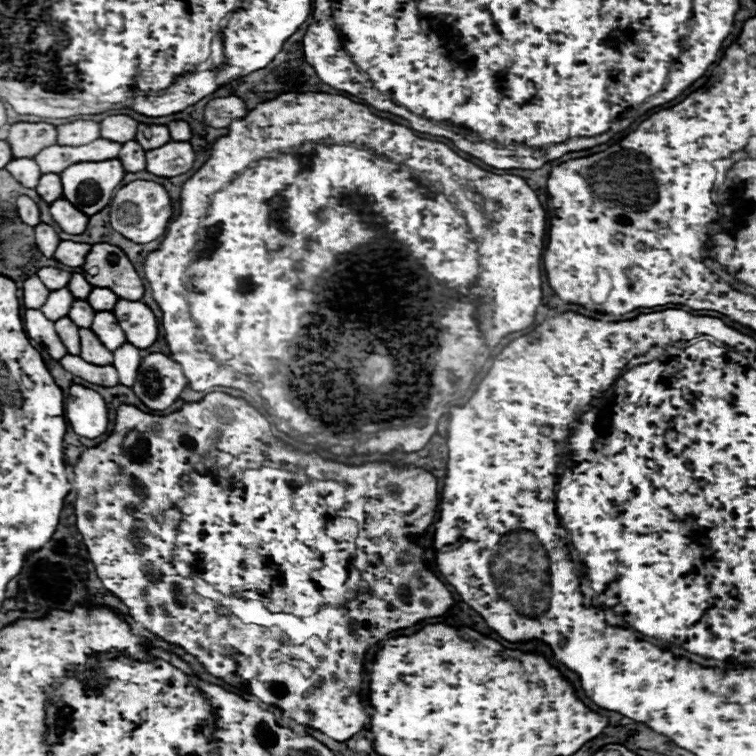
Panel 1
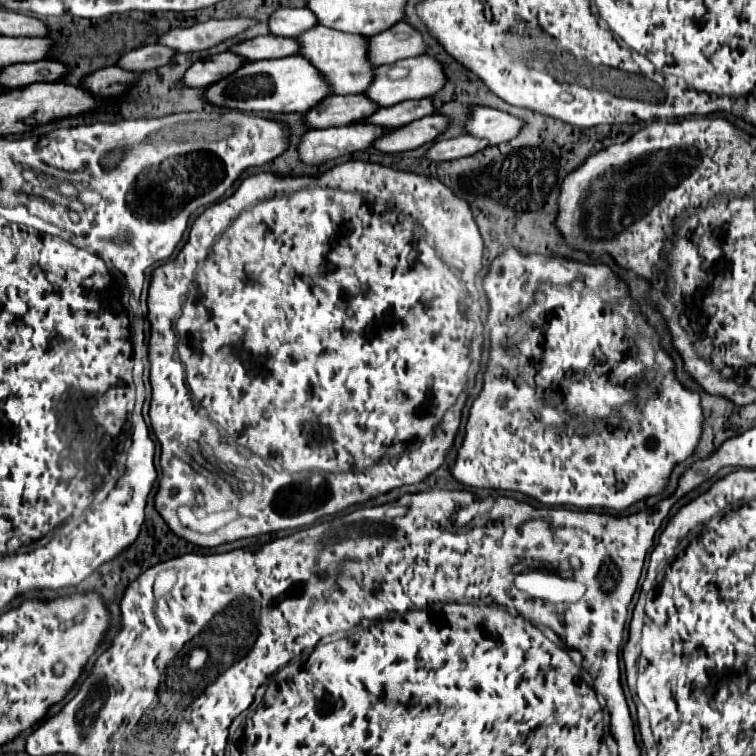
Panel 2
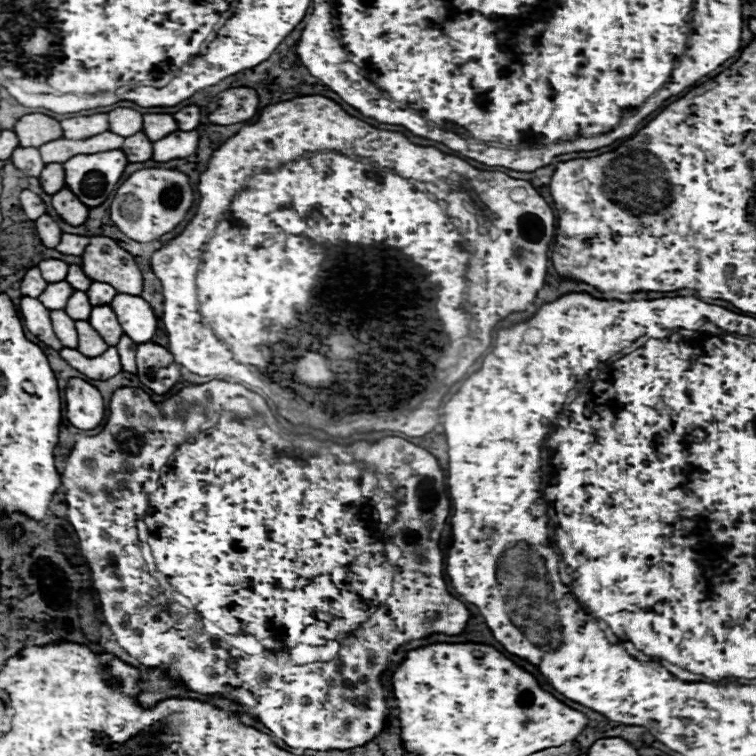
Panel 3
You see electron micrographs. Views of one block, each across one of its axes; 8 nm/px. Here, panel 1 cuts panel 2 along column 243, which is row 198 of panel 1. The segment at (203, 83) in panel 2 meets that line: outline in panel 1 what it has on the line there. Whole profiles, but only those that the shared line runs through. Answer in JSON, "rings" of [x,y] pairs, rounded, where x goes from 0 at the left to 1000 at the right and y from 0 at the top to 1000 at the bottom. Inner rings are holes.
{"rings":[[[77,262],[66,270],[66,283],[71,294],[90,310],[108,310],[116,299],[114,283],[108,283],[95,267],[87,267],[87,262]]]}

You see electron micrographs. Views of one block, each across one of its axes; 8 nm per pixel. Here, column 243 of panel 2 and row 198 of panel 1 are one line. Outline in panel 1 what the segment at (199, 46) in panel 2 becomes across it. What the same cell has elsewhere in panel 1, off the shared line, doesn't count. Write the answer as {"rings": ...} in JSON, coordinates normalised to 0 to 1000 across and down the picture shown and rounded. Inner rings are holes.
{"rings":[[[26,259],[21,272],[24,272],[24,286],[29,288],[32,296],[48,299],[53,294],[53,275],[40,259]]]}

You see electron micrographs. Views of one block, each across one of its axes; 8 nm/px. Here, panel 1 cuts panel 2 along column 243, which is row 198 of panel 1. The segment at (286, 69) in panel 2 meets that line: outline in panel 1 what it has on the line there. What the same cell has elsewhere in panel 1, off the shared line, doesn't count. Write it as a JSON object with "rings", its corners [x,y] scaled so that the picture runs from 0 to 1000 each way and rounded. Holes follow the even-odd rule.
{"rings":[[[156,209],[95,217],[79,230],[85,249],[82,259],[114,286],[122,286],[146,270],[148,254],[164,230],[167,225]]]}

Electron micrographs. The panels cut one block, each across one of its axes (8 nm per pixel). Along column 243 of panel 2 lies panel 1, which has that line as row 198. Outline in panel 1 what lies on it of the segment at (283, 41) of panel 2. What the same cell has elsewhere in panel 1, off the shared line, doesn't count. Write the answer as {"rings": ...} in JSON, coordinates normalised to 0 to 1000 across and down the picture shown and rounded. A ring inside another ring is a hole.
{"rings":[[[56,230],[48,254],[56,259],[56,265],[61,265],[63,270],[69,270],[74,262],[82,259],[82,241],[79,241],[79,230]]]}

